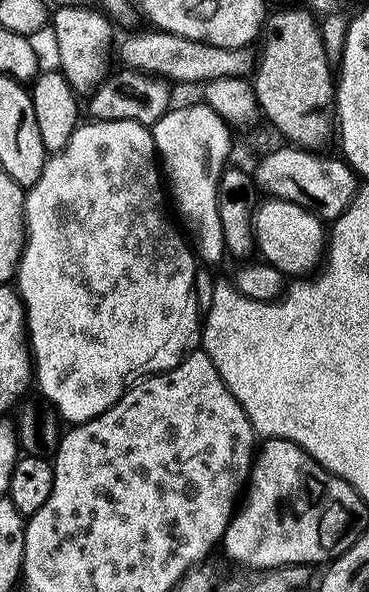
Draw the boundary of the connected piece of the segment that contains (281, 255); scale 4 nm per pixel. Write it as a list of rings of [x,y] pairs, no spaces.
[[[265,198],[253,213],[253,233],[257,239],[256,251],[260,259],[284,272],[286,277],[301,278],[312,273],[322,263],[327,247],[327,232],[323,221],[313,212],[303,210],[291,202]]]

